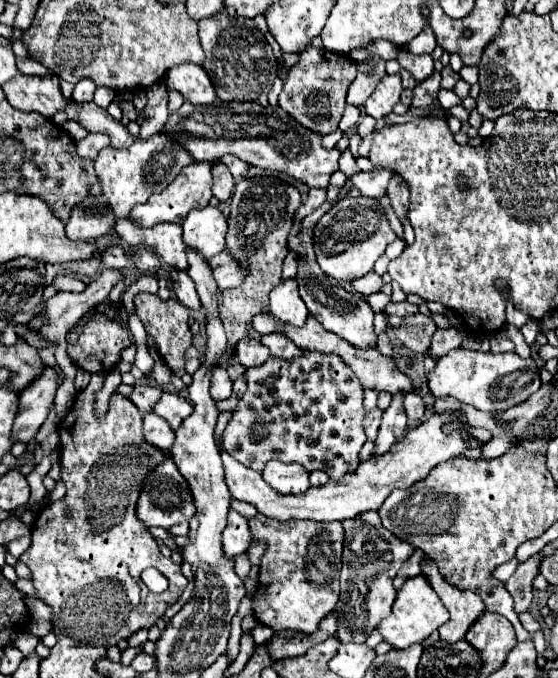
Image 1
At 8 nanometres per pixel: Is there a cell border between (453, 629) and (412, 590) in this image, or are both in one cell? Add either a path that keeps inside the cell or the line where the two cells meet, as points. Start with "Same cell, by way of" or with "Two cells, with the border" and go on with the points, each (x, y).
Two cells, with the border (421, 574), (425, 576), (426, 582), (443, 600), (450, 615), (447, 623), (441, 625), (438, 630)

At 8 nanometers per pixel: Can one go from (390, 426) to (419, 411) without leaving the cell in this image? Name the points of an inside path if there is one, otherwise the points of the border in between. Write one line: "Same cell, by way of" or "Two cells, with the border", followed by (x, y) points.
Two cells, with the border (406, 394), (404, 398), (404, 410), (407, 414), (408, 420)

